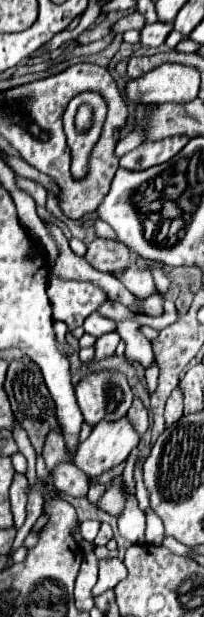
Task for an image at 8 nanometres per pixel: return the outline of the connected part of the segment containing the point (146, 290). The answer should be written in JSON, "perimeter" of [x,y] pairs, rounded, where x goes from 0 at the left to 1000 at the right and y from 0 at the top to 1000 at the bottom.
{"perimeter":[[[642,426],[613,439],[564,442],[564,449],[672,481],[721,485],[750,475],[750,449],[730,439],[672,436],[662,426]]]}

